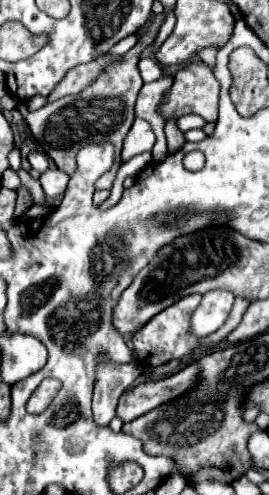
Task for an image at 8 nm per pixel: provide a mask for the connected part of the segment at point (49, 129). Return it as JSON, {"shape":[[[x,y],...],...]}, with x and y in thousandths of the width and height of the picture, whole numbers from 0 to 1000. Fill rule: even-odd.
{"shape":[[[580,32],[580,44],[558,44],[558,53],[550,53],[543,69],[520,77],[520,85],[509,85],[491,101],[476,101],[446,125],[401,129],[357,154],[357,162],[327,178],[312,178],[305,186],[290,186],[275,194],[238,194],[238,198],[186,206],[164,218],[126,222],[126,226],[112,226],[104,210],[82,202],[59,214],[67,226],[89,234],[89,242],[104,246],[104,259],[112,259],[119,275],[134,279],[134,287],[208,327],[208,335],[253,352],[283,347],[283,307],[305,295],[342,291],[342,287],[424,291],[424,315],[431,315],[424,335],[394,352],[379,352],[379,360],[357,364],[357,384],[387,384],[387,380],[409,384],[416,368],[431,360],[431,347],[446,339],[439,319],[446,319],[454,287],[498,246],[498,206],[506,206],[506,194],[513,194],[528,170],[535,170],[520,158],[520,145],[513,145],[513,125],[520,125],[535,93],[550,93],[580,77],[595,48],[602,48],[602,32]]]}

